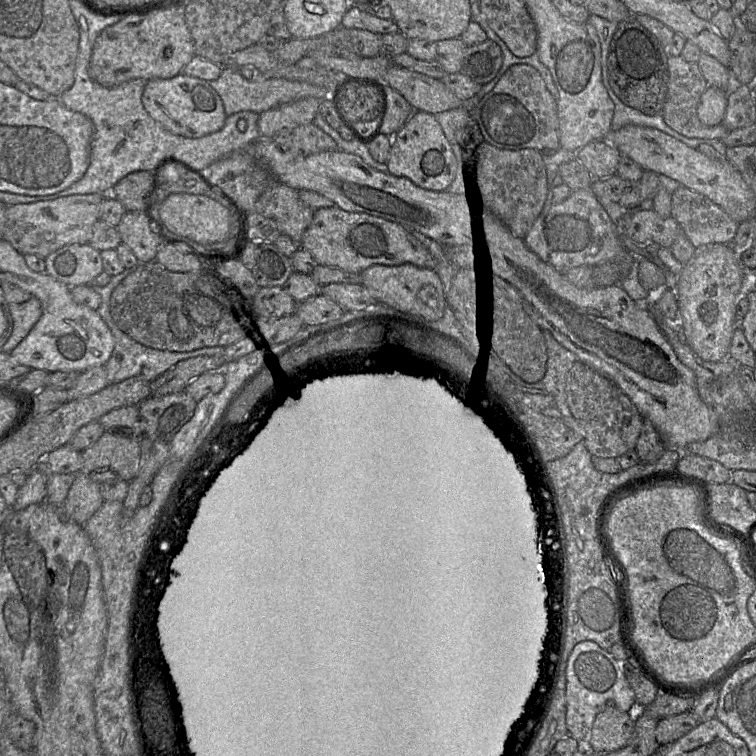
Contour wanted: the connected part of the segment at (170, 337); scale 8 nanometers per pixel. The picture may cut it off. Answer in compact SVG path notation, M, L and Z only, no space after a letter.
M157 261L138 263L112 291L110 314L116 326L136 342L157 350L190 352L204 347L227 347L250 336L263 318L256 293L248 292L223 278L215 269L172 272Z

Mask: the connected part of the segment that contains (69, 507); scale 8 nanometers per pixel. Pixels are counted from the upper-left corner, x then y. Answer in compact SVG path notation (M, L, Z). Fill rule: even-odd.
M78 472L61 508L74 522L84 525L103 501L99 484L84 473Z

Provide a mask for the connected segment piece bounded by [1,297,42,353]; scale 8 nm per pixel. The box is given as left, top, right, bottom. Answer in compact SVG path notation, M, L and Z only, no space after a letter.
M31 297L23 303L10 303L9 312L13 319L13 330L1 351L10 353L30 332L42 315L38 298Z

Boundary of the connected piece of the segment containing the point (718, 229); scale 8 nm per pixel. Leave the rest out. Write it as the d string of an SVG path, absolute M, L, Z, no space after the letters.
M682 185L671 195L671 217L695 248L713 244L731 244L739 226L709 198Z

